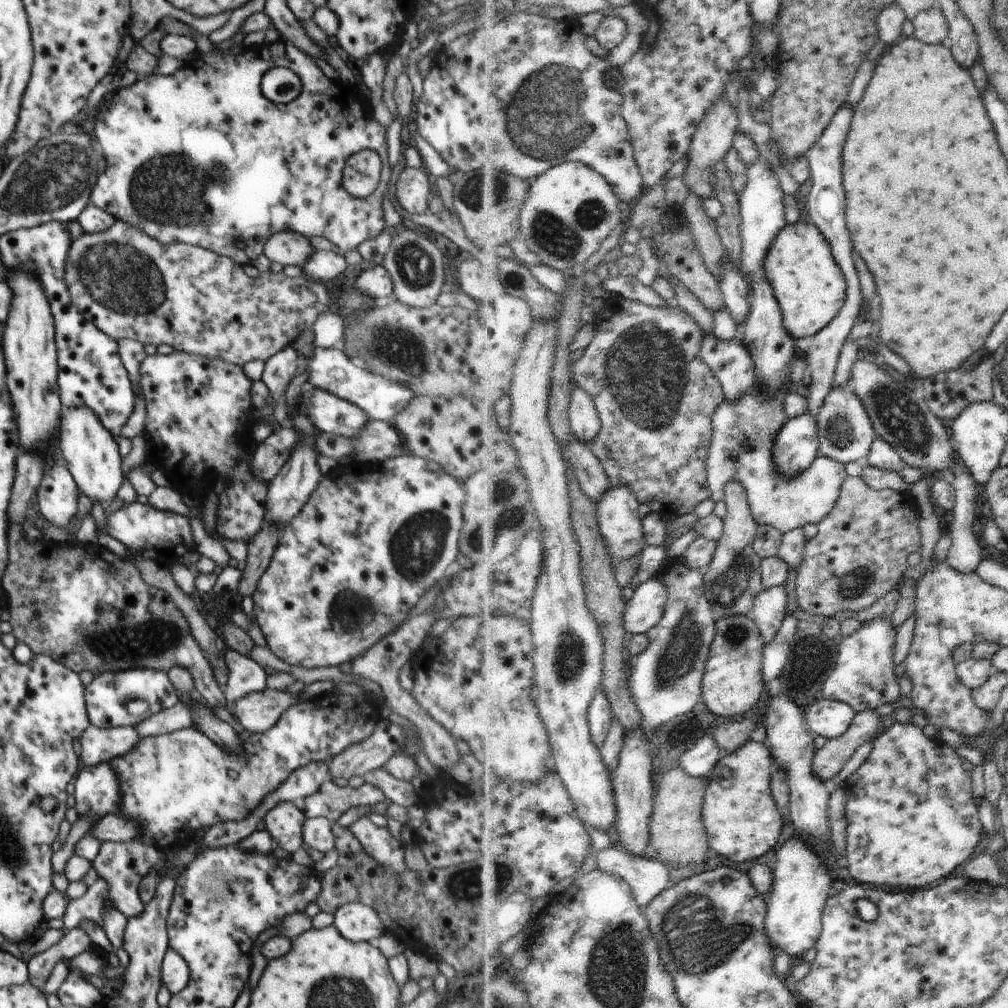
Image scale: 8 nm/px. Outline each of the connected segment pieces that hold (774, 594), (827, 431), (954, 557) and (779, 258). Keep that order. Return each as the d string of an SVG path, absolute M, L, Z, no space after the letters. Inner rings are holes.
M783 586L766 590L758 596L753 616L762 630L766 647L780 634L787 619L788 604L788 590Z
M850 380L848 385L834 387L826 399L819 416L820 458L830 457L842 461L844 464L854 461L865 463L870 451L873 450L873 444L878 437L877 429L866 402L855 390L856 388Z
M958 456L957 462L951 470L952 474L954 474L953 487L956 490L956 504L953 508L951 531L948 533L951 536L952 544L949 548L946 562L958 572L973 573L985 555L985 552L980 548L980 543L972 533L974 532L974 530L972 530L972 524L974 524L974 519L977 518L974 513L977 501L975 496L976 482L967 471L966 465L961 462Z
M802 217L799 221L784 227L773 242L765 267L767 279L773 284L774 292L777 293L781 304L785 316L785 327L795 339L814 338L829 327L845 307L849 290L846 273L842 270L841 264L838 264L837 257L834 256L833 244L829 241L829 237L816 223L808 219Z

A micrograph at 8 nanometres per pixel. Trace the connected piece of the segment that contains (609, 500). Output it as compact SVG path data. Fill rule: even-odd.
M625 486L611 488L598 504L601 529L613 554L613 563L618 580L623 587L628 586L638 576L638 570L640 570L640 564L642 564L640 554L647 546L644 539L646 538L644 519L640 518L640 512L638 512L641 501L637 493L629 486Z

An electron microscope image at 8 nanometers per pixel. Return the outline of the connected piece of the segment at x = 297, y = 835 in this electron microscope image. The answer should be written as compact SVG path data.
M282 801L274 805L264 816L264 826L273 841L288 854L303 846L303 824L306 816L296 803Z

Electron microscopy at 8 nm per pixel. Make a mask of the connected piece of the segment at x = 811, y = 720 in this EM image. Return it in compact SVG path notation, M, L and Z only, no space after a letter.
M823 698L809 708L807 720L814 734L833 739L850 730L857 714L851 704Z

